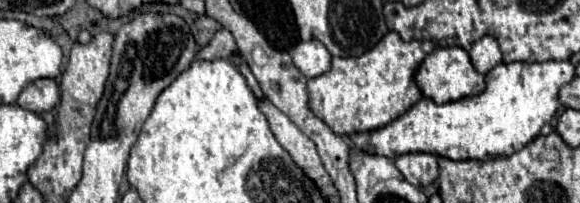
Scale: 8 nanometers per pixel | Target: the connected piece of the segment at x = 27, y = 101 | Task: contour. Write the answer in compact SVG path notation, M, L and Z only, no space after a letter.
M51 78L31 82L21 92L21 96L17 100L19 106L23 106L25 110L31 110L35 114L43 114L43 112L53 110L57 102L59 102L59 86Z

